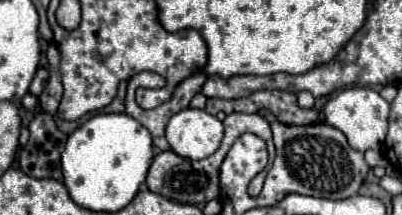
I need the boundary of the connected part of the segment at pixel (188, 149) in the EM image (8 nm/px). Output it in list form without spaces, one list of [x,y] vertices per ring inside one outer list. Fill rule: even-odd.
[[[185,108],[171,116],[167,124],[167,142],[171,150],[189,160],[211,156],[223,138],[223,124],[217,116],[199,108]]]

